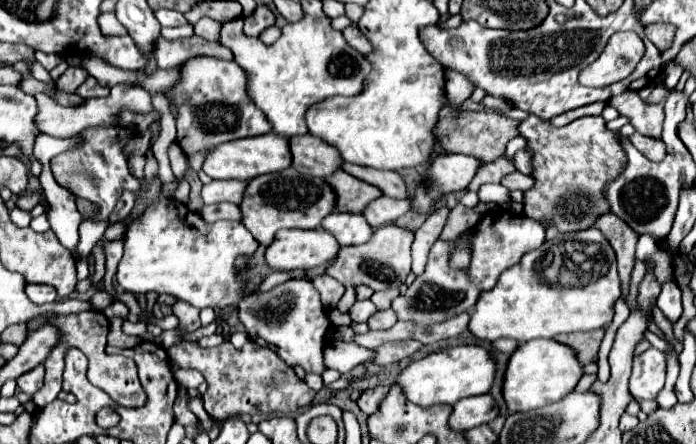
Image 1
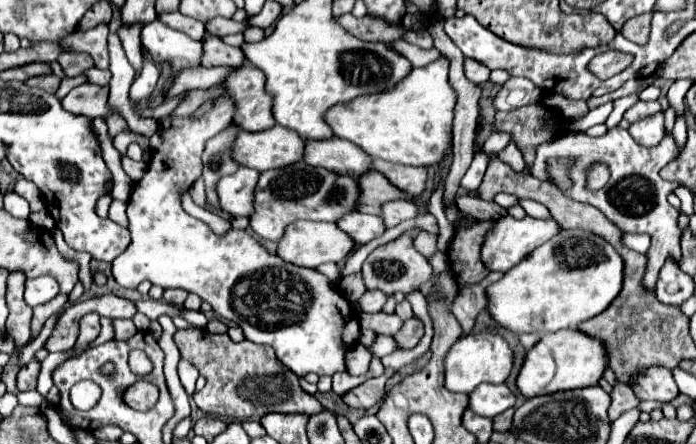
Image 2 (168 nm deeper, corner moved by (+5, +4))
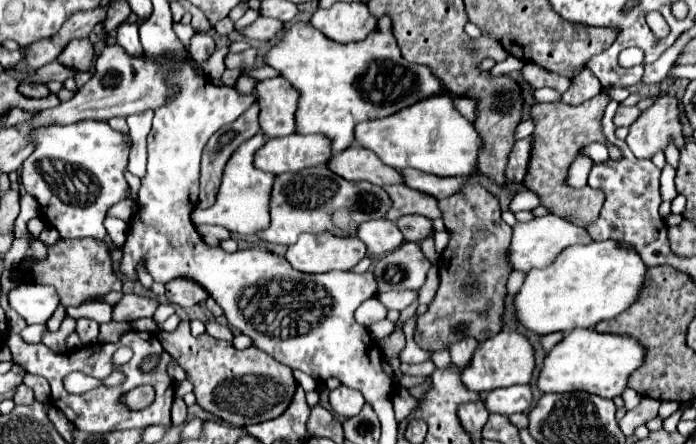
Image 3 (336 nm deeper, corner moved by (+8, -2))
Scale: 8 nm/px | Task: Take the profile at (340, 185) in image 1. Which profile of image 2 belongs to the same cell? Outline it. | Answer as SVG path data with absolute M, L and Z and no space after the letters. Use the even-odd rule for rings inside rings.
M363 173L359 179L359 199L357 199L357 211L361 213L373 213L373 215L379 215L379 209L385 201L391 201L391 199L399 199L399 197L405 197L405 199L413 199L413 197L407 197L403 191L395 189L381 173Z

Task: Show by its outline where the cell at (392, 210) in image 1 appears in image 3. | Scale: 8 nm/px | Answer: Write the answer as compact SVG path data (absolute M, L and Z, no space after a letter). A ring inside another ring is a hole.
M406 215L396 223L400 223L400 231L404 231L404 239L414 243L424 241L434 231L432 219L424 219L422 215Z

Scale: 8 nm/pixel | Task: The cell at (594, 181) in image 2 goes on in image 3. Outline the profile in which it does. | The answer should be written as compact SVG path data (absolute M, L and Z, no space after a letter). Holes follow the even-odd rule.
M600 93L592 99L585 101L582 105L566 105L566 103L536 103L532 109L532 121L536 123L534 129L534 149L532 159L528 167L528 175L524 179L524 185L532 191L536 191L542 197L542 205L548 207L552 213L566 217L578 227L588 227L594 223L600 215L605 195L600 189L593 189L590 186L574 189L564 185L566 171L570 163L574 161L578 149L590 145L590 143L606 143L610 149L610 159L618 161L622 159L622 151L616 146L608 143L600 131L600 117L604 111L604 105L611 100L608 95Z

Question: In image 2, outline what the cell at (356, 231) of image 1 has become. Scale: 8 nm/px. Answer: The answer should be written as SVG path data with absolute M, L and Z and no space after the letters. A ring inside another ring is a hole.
M351 211L345 217L341 217L337 221L337 227L341 231L345 231L353 239L353 243L357 243L357 245L367 243L385 231L381 217L359 213L359 211Z

